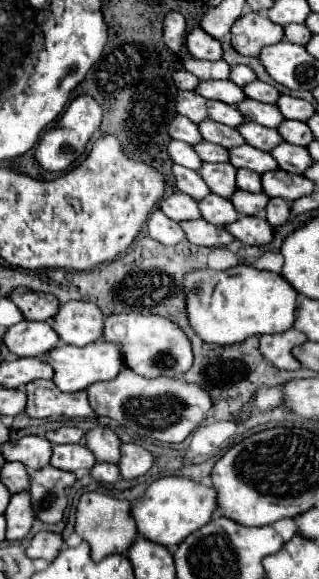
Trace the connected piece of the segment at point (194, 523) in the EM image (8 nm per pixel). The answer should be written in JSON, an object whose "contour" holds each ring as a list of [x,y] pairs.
{"contour":[[[163,477],[153,481],[145,495],[131,505],[131,517],[135,519],[137,533],[143,539],[173,549],[185,537],[211,521],[211,515],[217,509],[215,505],[217,501],[213,487],[205,487],[187,477]]]}

